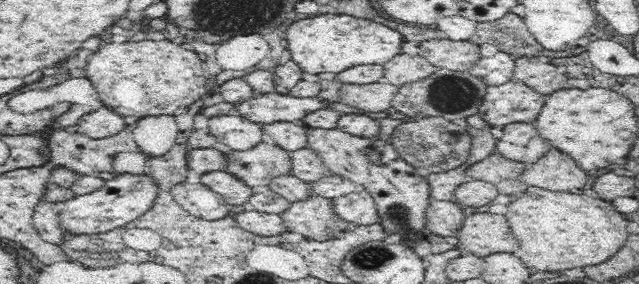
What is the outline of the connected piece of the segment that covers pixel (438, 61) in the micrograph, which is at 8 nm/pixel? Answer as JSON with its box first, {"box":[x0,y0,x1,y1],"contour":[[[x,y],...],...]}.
{"box":[403,38,482,72],"contour":[[[444,38],[405,41],[403,52],[411,56],[422,56],[436,68],[447,68],[457,72],[467,71],[482,57],[479,45],[471,40],[453,41]]]}

